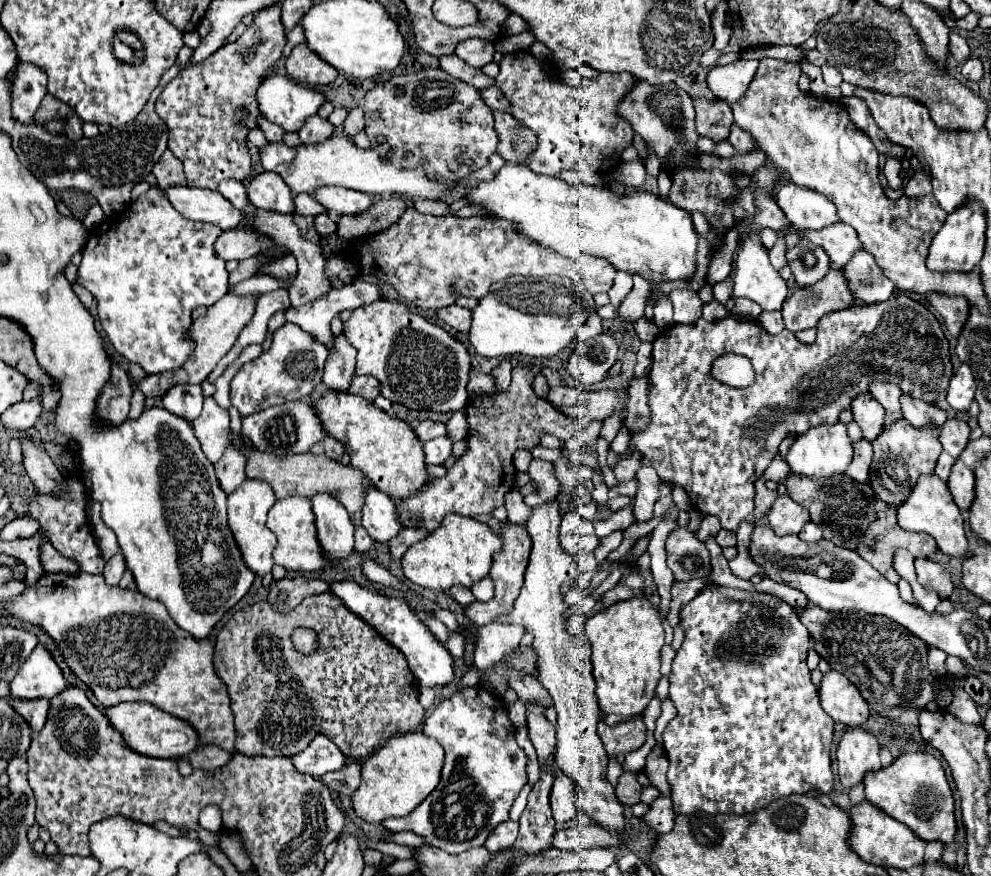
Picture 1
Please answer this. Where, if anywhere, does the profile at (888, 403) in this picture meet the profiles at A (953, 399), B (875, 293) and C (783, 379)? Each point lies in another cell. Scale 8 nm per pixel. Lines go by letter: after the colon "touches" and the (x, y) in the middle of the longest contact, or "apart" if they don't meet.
A: apart
B: apart
C: touches (884, 381)

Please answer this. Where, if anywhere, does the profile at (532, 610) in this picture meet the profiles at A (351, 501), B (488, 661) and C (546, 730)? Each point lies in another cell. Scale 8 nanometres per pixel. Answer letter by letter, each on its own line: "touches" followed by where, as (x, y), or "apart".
A: apart
B: touches (511, 624)
C: touches (555, 737)

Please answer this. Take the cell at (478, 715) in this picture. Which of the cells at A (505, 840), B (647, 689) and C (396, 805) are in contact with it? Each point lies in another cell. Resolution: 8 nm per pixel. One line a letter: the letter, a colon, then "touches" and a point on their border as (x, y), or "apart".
A: touches (492, 830)
B: apart
C: touches (437, 783)

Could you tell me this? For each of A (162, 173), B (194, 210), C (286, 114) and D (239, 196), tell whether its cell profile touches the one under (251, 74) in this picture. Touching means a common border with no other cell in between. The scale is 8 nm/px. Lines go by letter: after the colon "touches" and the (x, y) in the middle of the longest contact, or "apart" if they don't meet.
A: touches (182, 164)
B: touches (201, 188)
C: touches (256, 95)
D: touches (228, 178)

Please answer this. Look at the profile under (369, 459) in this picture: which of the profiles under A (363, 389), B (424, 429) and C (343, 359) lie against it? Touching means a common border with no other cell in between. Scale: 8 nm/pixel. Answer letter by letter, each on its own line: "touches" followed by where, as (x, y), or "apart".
A: touches (360, 396)
B: touches (415, 435)
C: touches (339, 390)

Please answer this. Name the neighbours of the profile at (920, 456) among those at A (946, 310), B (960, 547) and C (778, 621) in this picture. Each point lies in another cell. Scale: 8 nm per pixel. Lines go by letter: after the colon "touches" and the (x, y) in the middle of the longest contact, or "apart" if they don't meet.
A: apart
B: touches (913, 487)
C: apart

